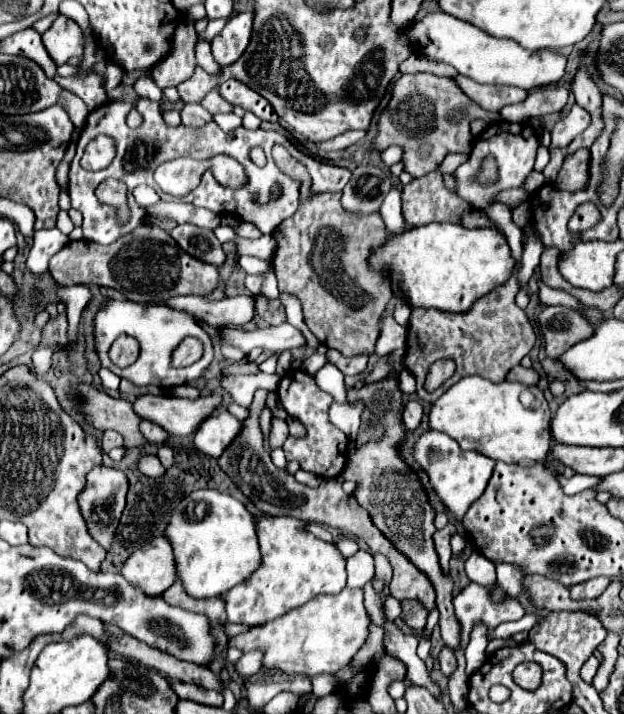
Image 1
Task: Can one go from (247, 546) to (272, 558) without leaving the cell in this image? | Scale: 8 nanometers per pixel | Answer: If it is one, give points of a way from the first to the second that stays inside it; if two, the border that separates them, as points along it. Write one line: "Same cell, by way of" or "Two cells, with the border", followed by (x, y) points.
Two cells, with the border (224, 597), (229, 593), (229, 590), (232, 590), (237, 584), (248, 580), (253, 575), (253, 572), (261, 567), (262, 554), (256, 527), (258, 517)

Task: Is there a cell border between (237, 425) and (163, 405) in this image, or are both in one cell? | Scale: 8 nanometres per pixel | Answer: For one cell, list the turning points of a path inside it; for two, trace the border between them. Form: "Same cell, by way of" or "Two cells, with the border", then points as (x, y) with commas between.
Two cells, with the border (193, 436), (199, 429), (199, 426), (207, 421), (207, 418), (210, 418), (219, 411)

